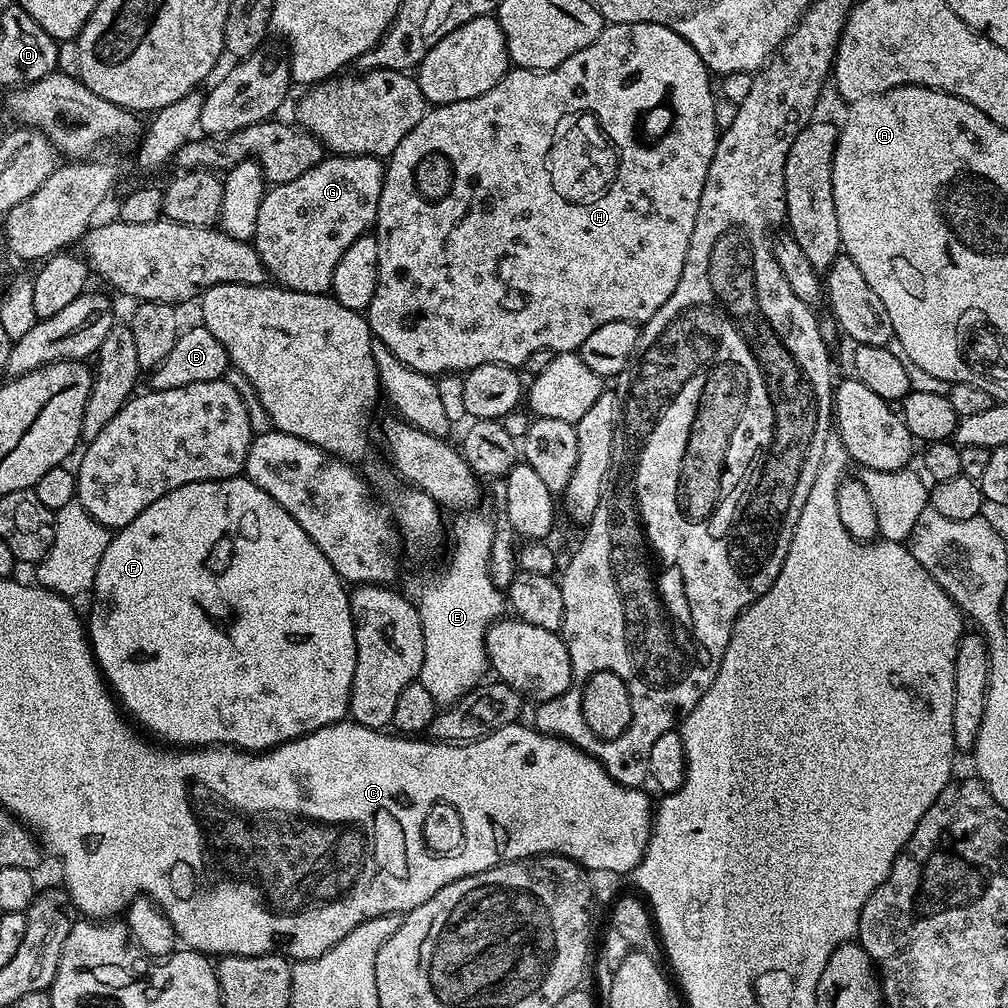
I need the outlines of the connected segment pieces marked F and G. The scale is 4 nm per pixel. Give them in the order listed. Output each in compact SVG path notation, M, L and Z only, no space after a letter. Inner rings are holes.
M241 474L225 480L203 480L202 482L190 482L186 486L178 486L178 490L170 490L170 494L162 494L162 498L158 498L158 502L150 502L150 506L146 506L146 510L142 510L142 514L138 514L138 518L134 518L134 522L130 522L113 535L111 542L106 546L106 554L102 554L102 562L98 562L98 574L92 583L90 596L90 599L93 600L92 617L87 617L86 631L92 645L92 653L96 656L96 663L100 665L100 670L103 672L109 688L112 689L121 709L141 729L149 728L149 730L144 730L151 733L153 737L161 736L161 738L156 738L172 746L235 746L246 752L262 752L285 744L287 740L297 740L300 736L305 736L308 732L318 730L327 724L339 724L349 715L348 703L352 693L354 666L356 665L356 627L352 621L349 595L350 592L345 581L341 580L339 574L334 570L334 566L330 566L326 554L322 554L322 550L318 550L318 546L310 538L310 534L306 534L306 530L302 530L302 526L298 526L296 519L286 510L282 510L282 506L278 506L278 502L274 502L274 498L270 498L270 494L266 494L266 490L254 486L254 482L250 482L247 476Z
M328 154L325 155L322 162L318 162L318 166L314 166L310 170L306 170L306 174L294 178L294 182L271 185L264 193L262 206L258 206L258 226L256 227L254 237L256 249L266 266L269 277L279 285L289 288L291 292L309 292L315 296L327 293L331 289L334 270L338 270L338 262L342 259L342 254L346 254L346 250L350 250L350 242L354 242L358 237L365 235L375 225L376 215L378 214L378 202L382 198L385 167L385 161L374 156L341 156L339 154Z

